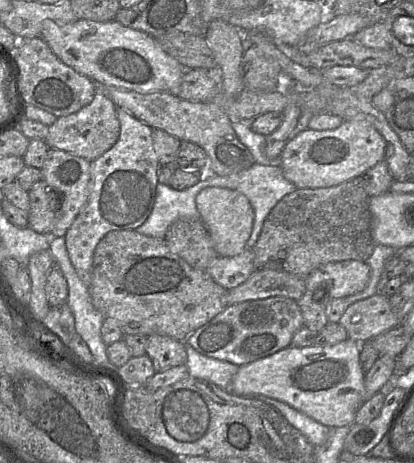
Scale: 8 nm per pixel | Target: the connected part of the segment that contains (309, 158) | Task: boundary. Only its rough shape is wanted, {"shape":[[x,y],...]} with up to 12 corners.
{"shape":[[367,121],[306,129],[283,149],[284,177],[327,188],[385,161]]}

